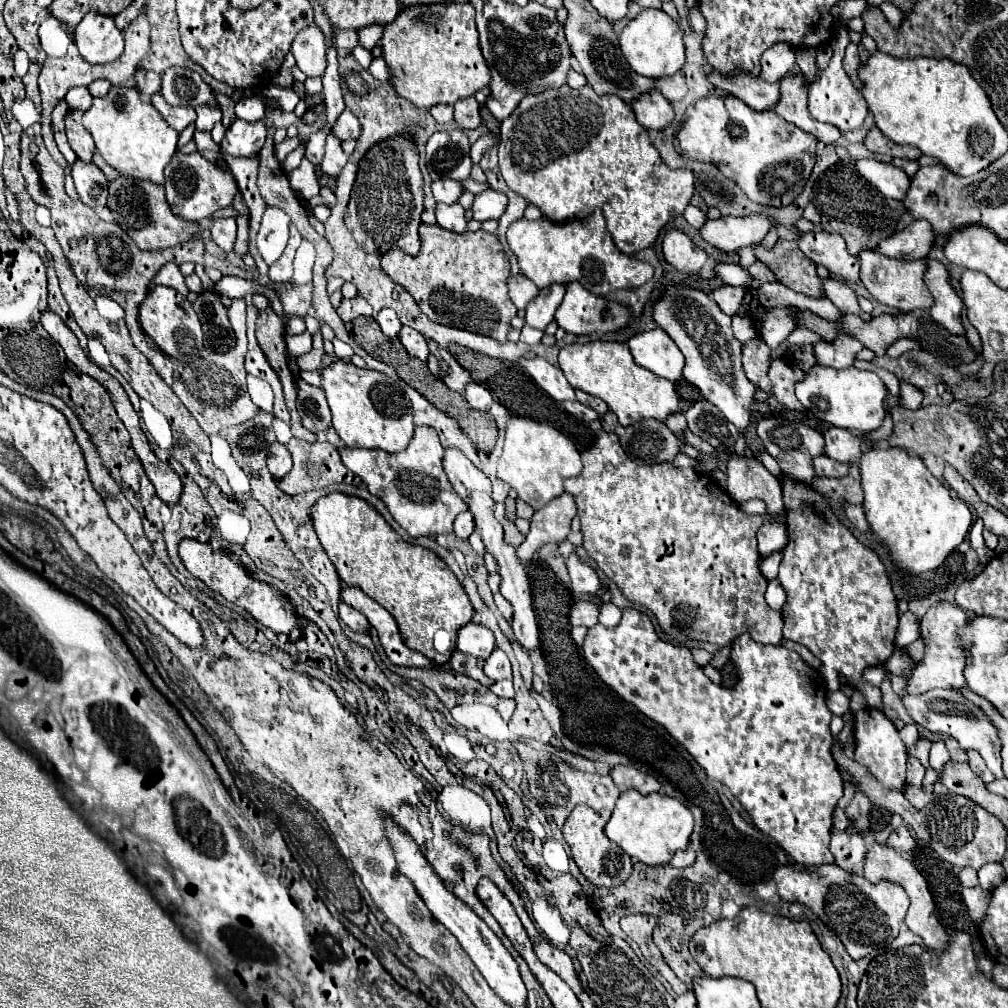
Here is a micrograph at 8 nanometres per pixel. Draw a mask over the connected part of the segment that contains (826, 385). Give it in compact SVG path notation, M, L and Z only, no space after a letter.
M813 366L811 372L795 384L797 400L807 408L813 410L813 414L829 422L831 426L869 432L881 426L885 416L885 398L887 398L887 386L875 372L865 372L857 368L827 368L827 366Z

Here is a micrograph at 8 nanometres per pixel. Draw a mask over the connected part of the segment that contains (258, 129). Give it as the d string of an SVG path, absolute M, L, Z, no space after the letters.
M235 120L221 142L221 152L231 156L257 156L265 144L267 126L263 120Z

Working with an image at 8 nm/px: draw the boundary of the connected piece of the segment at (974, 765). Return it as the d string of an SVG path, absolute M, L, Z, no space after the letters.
M969 752L969 766L971 766L971 770L973 770L979 778L983 778L985 782L995 778L995 776L991 774L991 770L983 764L983 758L981 758L977 752Z

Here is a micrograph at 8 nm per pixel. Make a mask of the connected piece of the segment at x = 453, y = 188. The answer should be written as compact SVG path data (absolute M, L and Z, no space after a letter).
M435 180L431 184L431 192L433 192L437 202L453 204L453 202L459 200L463 186L461 186L461 182L455 182L455 180Z

